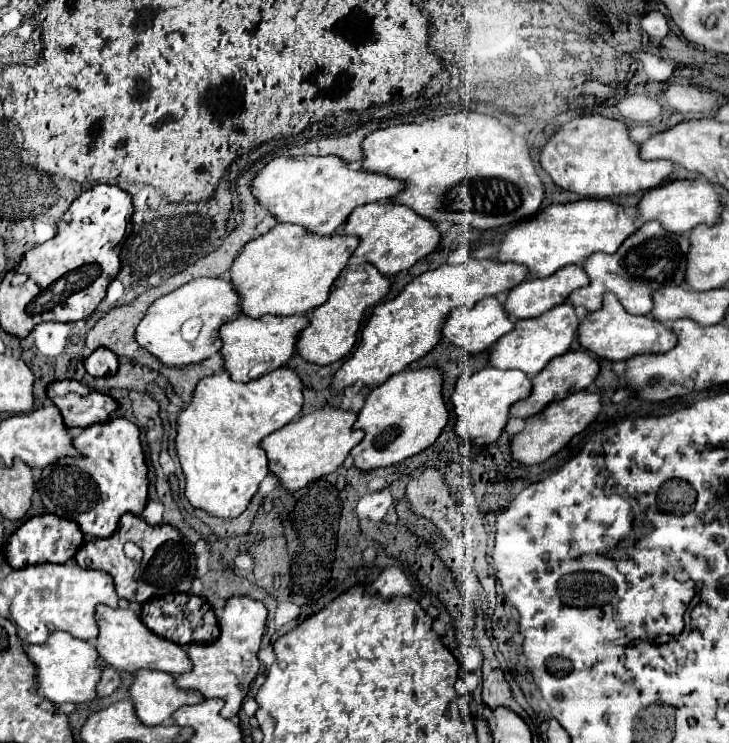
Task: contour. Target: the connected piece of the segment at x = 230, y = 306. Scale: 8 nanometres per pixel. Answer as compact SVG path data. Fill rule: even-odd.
M200 277L200 279L194 279L194 281L174 289L174 293L168 293L168 295L156 299L148 307L144 319L138 323L134 337L150 355L154 355L158 361L162 361L162 365L174 367L174 365L200 363L220 351L218 329L220 329L220 325L224 325L240 315L238 303L240 303L238 293L234 293L230 281L224 281L218 277L214 277L214 279ZM194 317L202 321L202 329L194 341L186 341L182 337L182 325Z

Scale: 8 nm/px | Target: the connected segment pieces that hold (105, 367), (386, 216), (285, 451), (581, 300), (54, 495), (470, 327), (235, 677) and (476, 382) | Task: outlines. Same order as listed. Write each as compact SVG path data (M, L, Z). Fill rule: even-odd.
M96 349L90 357L84 359L84 367L92 377L106 377L118 371L118 357L110 349Z
M390 201L368 203L354 209L346 225L340 227L340 235L358 237L360 245L356 247L354 257L372 263L386 277L410 269L416 261L430 255L440 243L440 233L436 231L436 225L432 221L426 221L416 211L404 205L394 205Z
M326 407L308 413L300 417L298 423L288 423L286 427L268 435L260 447L266 451L268 467L278 477L280 485L290 493L296 493L298 489L306 487L310 481L334 473L344 463L350 449L356 447L364 437L362 431L352 429L354 421L356 413Z
M648 221L632 233L616 253L596 253L584 261L586 275L590 279L588 287L576 289L568 297L572 305L582 305L586 311L596 311L602 307L602 295L606 291L614 293L624 309L632 315L648 315L652 309L652 293L664 285L682 285L686 271L686 255L688 255L688 237L668 233L660 227L658 221Z
M116 417L108 423L94 423L90 427L84 427L82 433L74 437L74 447L80 453L78 457L60 457L60 461L42 469L42 479L36 483L36 491L40 493L40 499L44 503L44 513L54 513L78 523L80 531L86 537L110 537L124 513L142 515L148 501L148 467L140 445L140 431L132 421Z
M484 297L470 309L466 307L454 309L454 313L450 313L442 325L442 337L446 337L448 341L452 341L454 345L462 347L468 353L480 353L490 349L502 335L510 333L512 329L514 329L514 323L504 311L502 303L496 297Z
M230 597L224 605L224 613L220 615L220 635L210 645L188 645L186 653L192 661L192 669L184 675L176 675L174 681L182 689L196 689L206 699L220 697L224 699L224 717L232 719L238 715L242 701L248 693L250 683L256 679L260 663L258 649L266 629L268 609L250 597Z
M486 367L478 373L472 373L468 379L456 383L452 391L452 405L456 413L456 433L474 445L494 443L508 421L508 409L512 403L528 397L532 391L532 381L522 371L502 371L494 367Z

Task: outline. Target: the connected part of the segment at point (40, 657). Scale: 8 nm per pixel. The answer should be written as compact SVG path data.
M56 631L42 645L26 645L24 653L34 663L36 687L44 699L52 703L84 703L96 697L96 683L100 681L100 669L96 667L98 653L88 641Z

